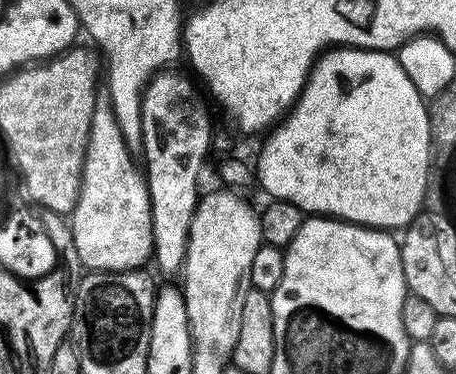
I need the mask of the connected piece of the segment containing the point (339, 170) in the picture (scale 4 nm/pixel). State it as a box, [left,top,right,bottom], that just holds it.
[254,47,434,231]

